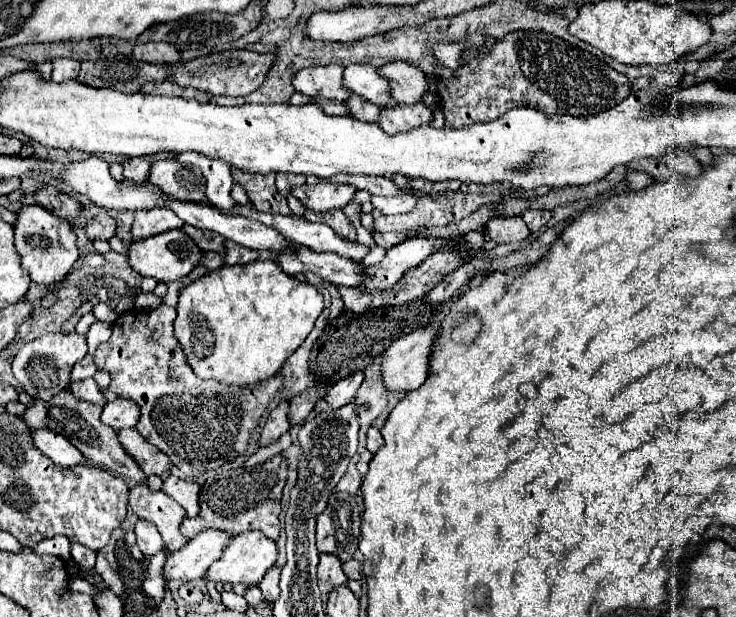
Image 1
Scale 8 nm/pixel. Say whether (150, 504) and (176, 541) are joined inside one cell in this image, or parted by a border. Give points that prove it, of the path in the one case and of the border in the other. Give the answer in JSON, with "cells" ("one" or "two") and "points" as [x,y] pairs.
{"cells":"one","points":[[172,533]]}

